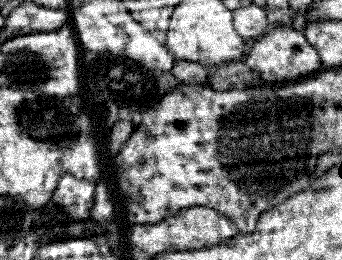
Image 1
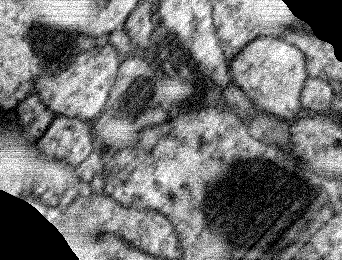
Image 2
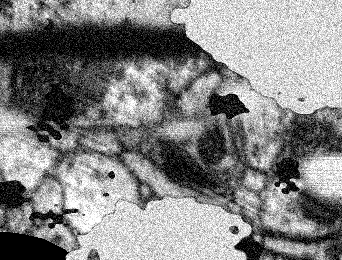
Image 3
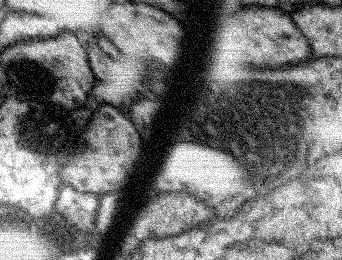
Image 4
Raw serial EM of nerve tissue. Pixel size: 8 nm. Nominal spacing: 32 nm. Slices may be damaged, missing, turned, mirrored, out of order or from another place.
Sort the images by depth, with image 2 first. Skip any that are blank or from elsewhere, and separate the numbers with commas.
2, 1, 4, 3

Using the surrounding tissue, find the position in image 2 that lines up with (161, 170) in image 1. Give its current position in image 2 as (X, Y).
(158, 166)

